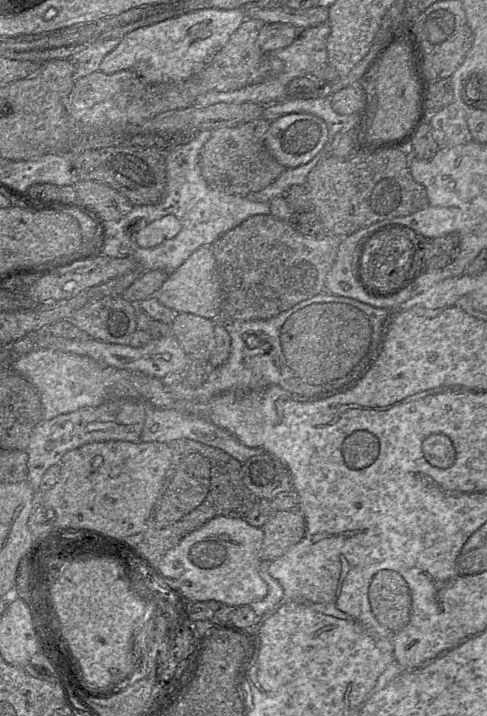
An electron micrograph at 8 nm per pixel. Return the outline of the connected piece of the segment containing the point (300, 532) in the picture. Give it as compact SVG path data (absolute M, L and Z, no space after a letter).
M299 507L278 510L261 526L263 541L261 560L272 561L282 556L305 535L306 522Z

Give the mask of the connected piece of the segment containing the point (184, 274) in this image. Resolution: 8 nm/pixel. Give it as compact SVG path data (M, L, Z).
M209 246L198 248L167 277L154 296L176 313L187 312L212 320L216 319L222 303L222 287L211 248Z

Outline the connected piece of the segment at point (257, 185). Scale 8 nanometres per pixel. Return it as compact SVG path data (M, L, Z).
M262 118L236 127L216 128L199 155L201 174L211 188L228 195L249 196L275 182L286 170L264 144L270 123Z

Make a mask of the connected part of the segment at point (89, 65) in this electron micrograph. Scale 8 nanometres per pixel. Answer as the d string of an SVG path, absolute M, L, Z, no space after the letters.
M114 38L96 41L82 51L71 55L69 60L74 65L74 80L100 70L103 58L115 49L121 40L122 38Z

